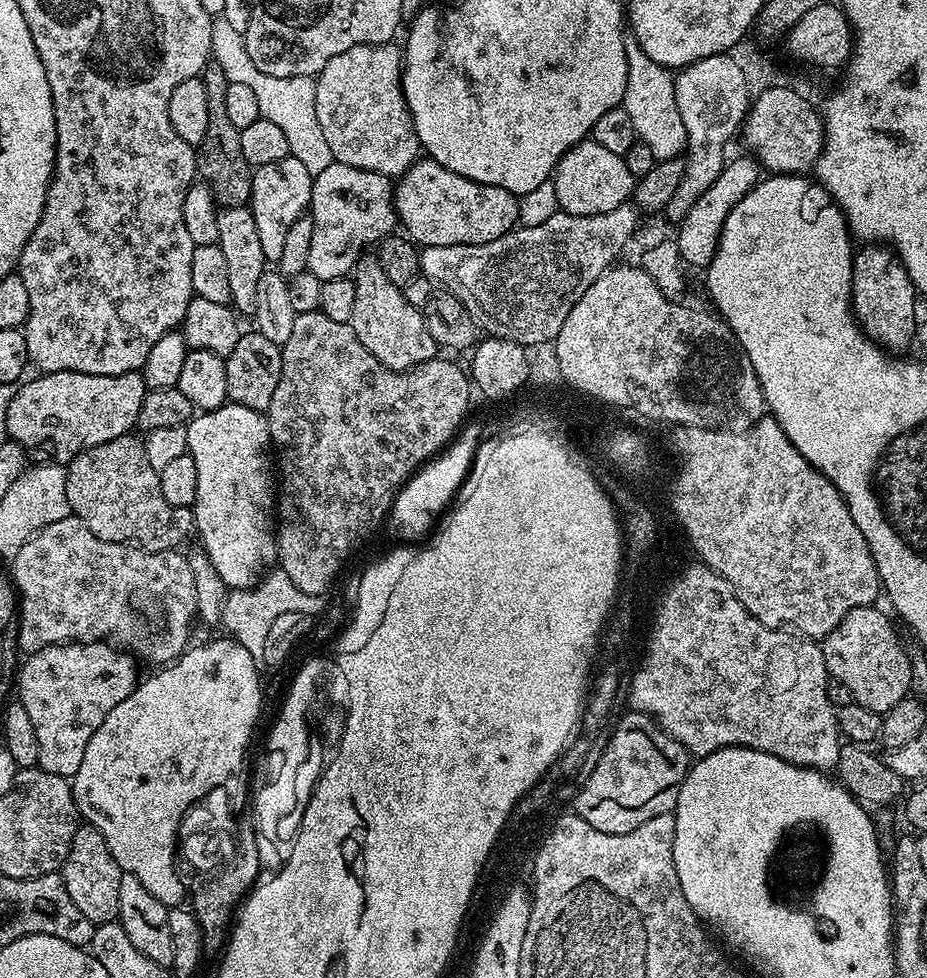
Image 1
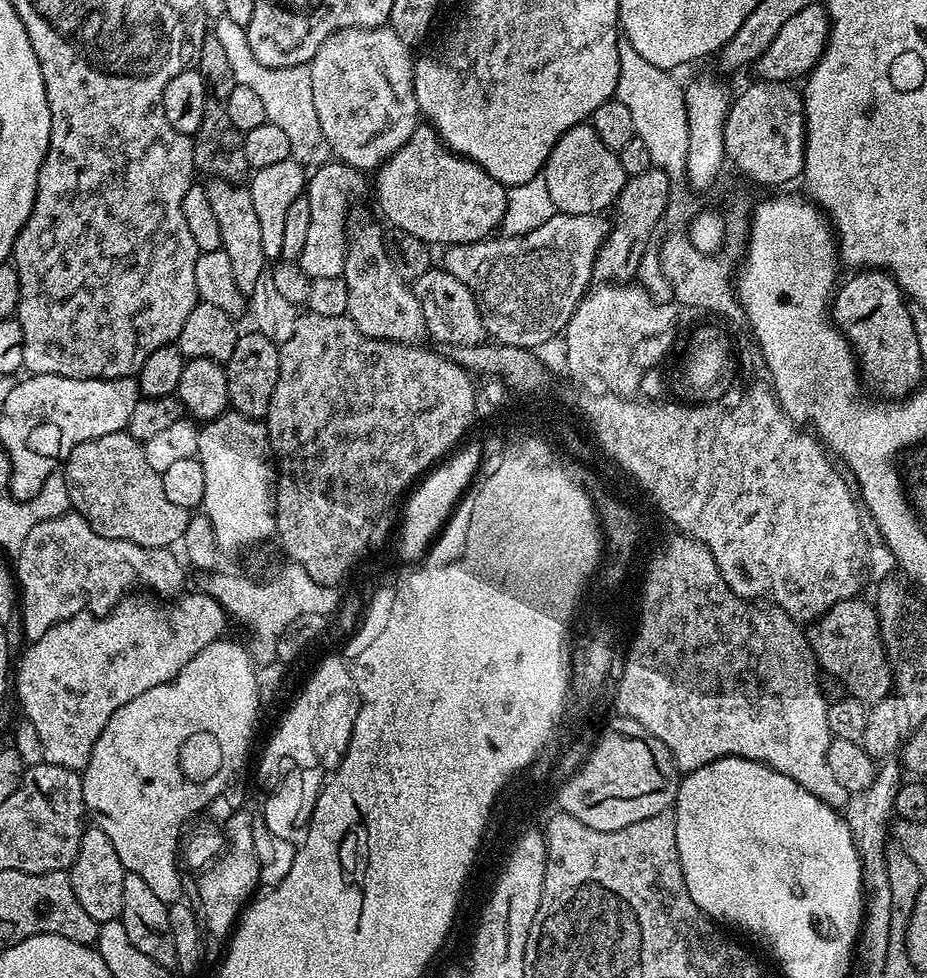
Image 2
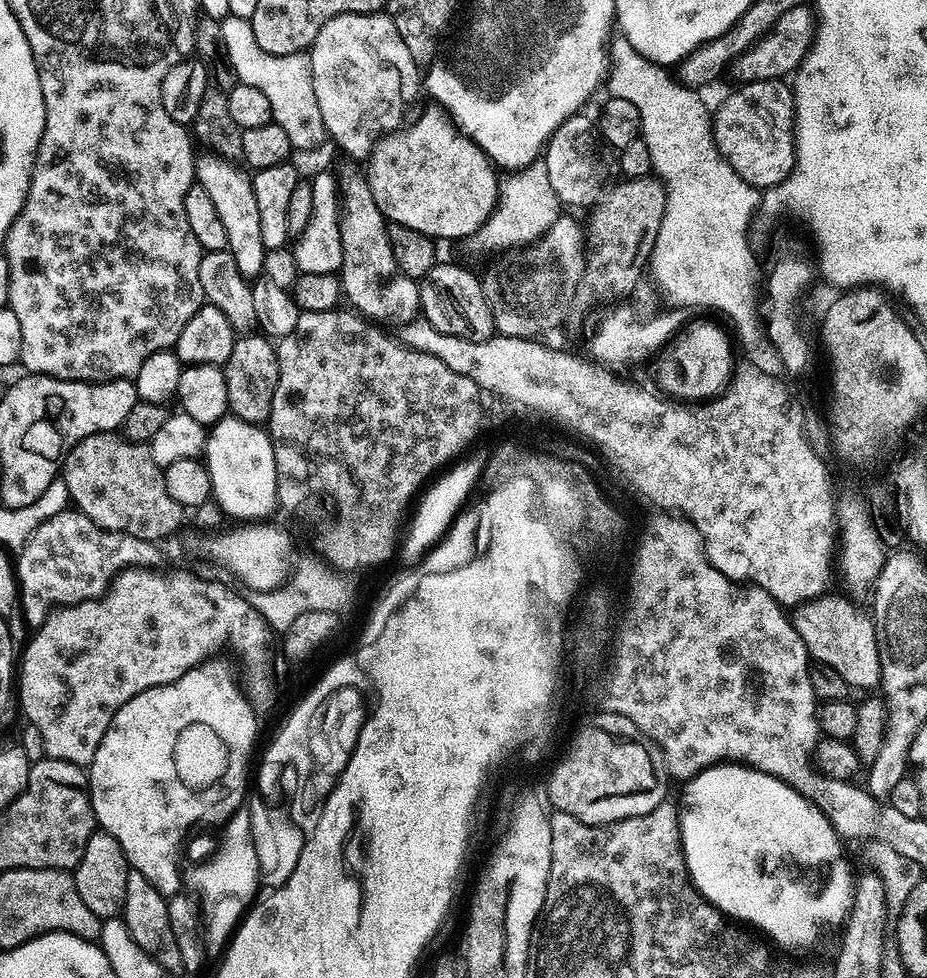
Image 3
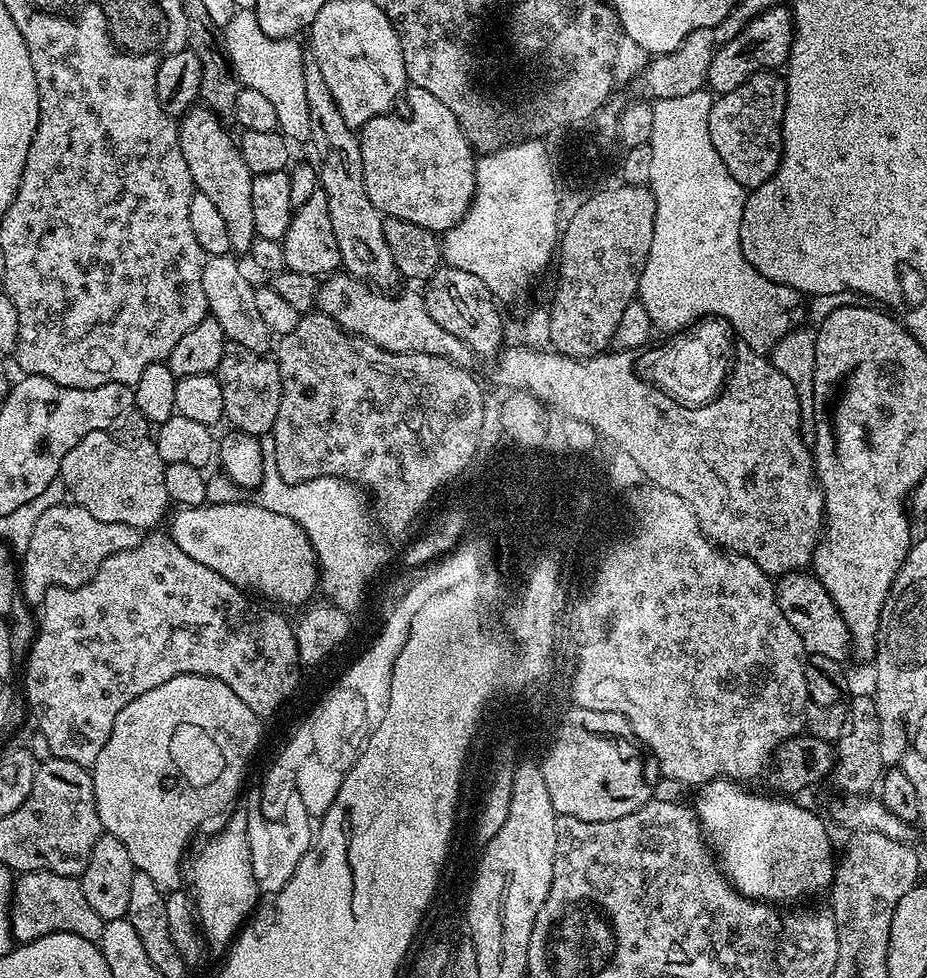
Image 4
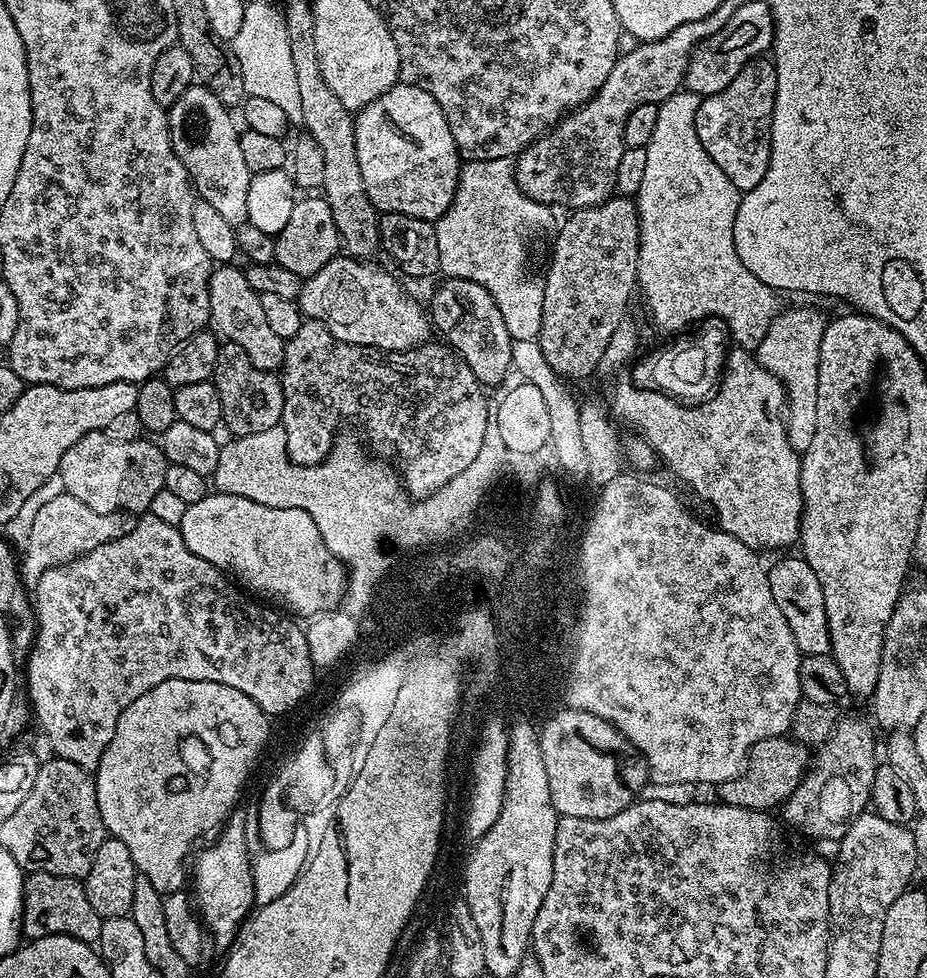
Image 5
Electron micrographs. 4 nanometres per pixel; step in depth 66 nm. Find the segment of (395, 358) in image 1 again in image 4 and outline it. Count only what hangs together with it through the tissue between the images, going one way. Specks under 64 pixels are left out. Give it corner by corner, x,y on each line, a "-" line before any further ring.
311,54
304,58
304,77
306,103
310,106
310,144
316,147
320,159
318,184
326,194
326,206
330,206
330,226
334,226
343,271
366,284
388,286
384,284
397,279
398,273
394,258
390,258
390,246
386,246
386,234
382,234
384,216
366,194
360,137
342,118
342,110
338,110
334,94
330,94
330,86
326,86
326,78
322,78
322,70
318,70
316,57

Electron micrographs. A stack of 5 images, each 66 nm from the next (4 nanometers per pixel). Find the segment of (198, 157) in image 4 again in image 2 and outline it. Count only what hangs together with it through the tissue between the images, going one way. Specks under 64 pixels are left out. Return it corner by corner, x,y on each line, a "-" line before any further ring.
212,178
216,180
207,181
206,187
210,194
210,206
214,206
214,214
218,218
218,226
222,229
222,248
228,257
234,269
234,280
238,282
238,290
242,290
246,294
250,294
254,290
254,282
258,282
260,276
265,275
266,257
262,250
262,233
260,223
258,223
258,213
254,210
254,198
248,193
247,187
241,186
239,183
233,182
228,178

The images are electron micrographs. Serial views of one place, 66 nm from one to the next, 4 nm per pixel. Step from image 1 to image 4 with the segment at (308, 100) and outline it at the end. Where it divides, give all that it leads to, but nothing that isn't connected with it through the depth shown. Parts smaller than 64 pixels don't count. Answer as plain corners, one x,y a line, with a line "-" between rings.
241,8
222,29
222,43
231,63
232,71
241,85
259,90
273,104
278,113
278,129
289,141
311,141
310,106
306,103
306,78
304,77
305,51
300,50
301,41
296,38
275,40
270,38
258,24
255,11

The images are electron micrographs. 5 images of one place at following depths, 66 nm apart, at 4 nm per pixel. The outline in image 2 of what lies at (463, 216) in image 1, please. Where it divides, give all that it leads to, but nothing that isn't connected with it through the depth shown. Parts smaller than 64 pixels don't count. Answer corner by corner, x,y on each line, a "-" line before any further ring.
431,126
417,127
416,133
380,165
375,176
376,200
387,223
422,238
429,246
487,240
501,227
506,214
505,185
490,178
481,164
449,150

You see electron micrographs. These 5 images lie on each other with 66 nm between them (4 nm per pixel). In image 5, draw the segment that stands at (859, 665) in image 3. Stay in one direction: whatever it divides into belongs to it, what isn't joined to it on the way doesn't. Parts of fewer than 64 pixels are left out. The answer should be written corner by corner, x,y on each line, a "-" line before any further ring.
799,555
788,556
768,568
768,581
770,594
774,594
774,602
778,602
778,610
782,610
800,653
805,656
831,653
832,638
828,629
826,602
822,598
822,586
814,569

